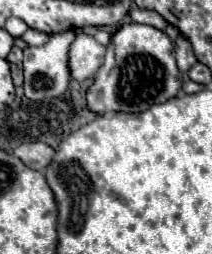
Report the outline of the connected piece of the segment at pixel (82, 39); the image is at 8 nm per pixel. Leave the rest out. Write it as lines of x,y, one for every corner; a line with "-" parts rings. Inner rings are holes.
77,34
69,52
69,68
75,80
87,80
95,76
105,58
105,46
101,46
89,34

